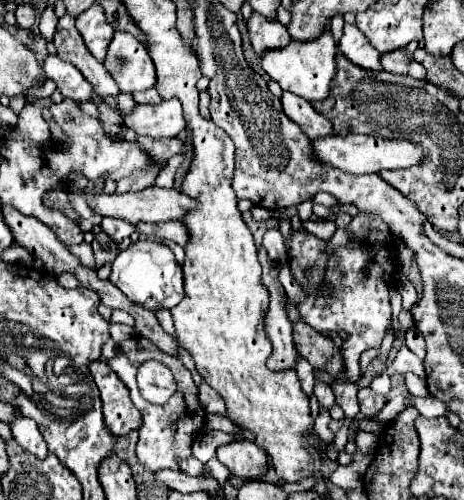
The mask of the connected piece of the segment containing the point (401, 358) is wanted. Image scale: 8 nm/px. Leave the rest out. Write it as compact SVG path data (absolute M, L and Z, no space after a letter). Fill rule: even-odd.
M404 345L398 352L390 368L386 370L391 377L394 373L413 372L424 378L426 376L423 361Z

